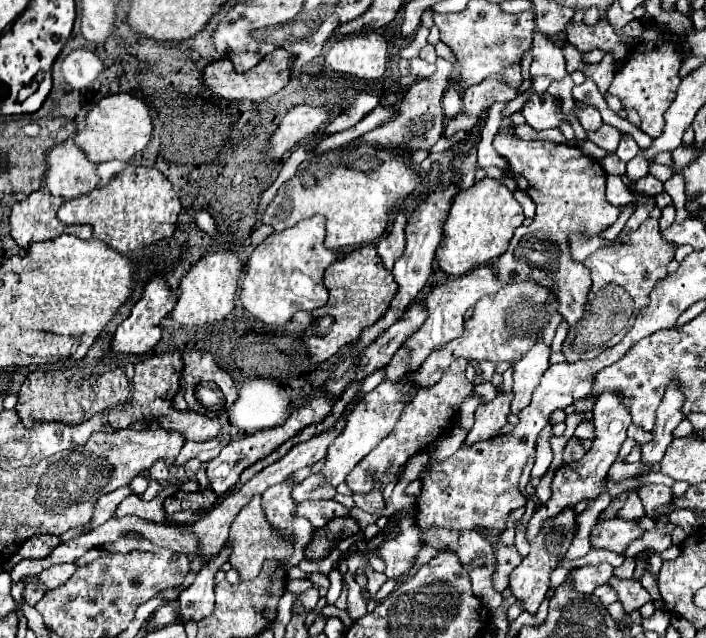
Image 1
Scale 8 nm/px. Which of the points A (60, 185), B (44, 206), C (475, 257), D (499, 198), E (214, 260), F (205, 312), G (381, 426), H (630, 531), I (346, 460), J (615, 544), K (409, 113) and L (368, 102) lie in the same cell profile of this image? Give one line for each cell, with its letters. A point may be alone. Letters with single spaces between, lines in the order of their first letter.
A
B
C D
E F
G I
H J
K
L

